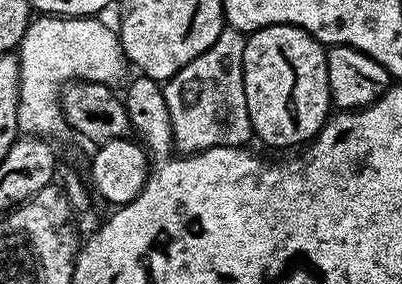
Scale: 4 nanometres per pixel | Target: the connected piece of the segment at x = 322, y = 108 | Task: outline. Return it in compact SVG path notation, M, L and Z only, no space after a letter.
M271 24L251 33L244 51L244 93L255 139L272 148L304 146L329 119L325 45L293 24Z

